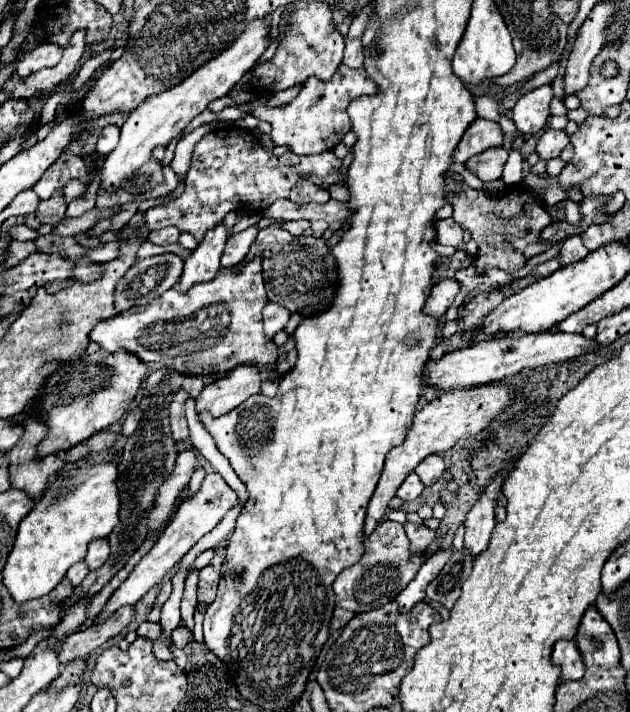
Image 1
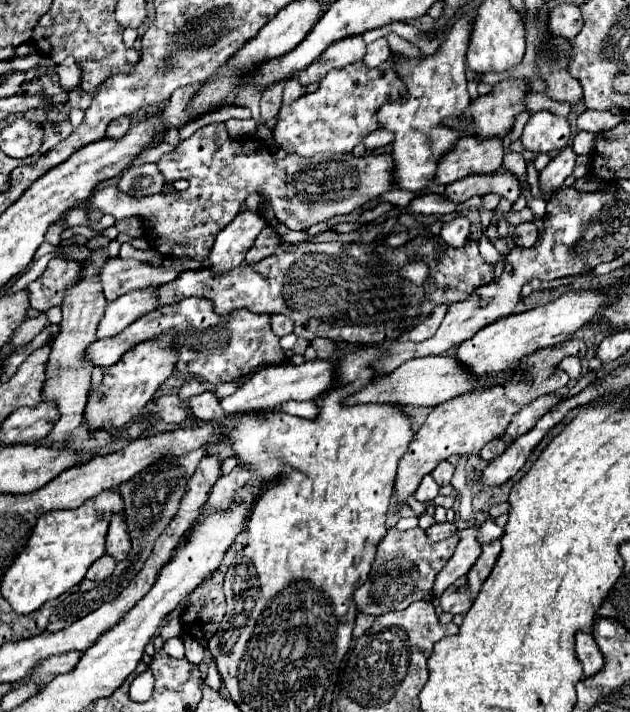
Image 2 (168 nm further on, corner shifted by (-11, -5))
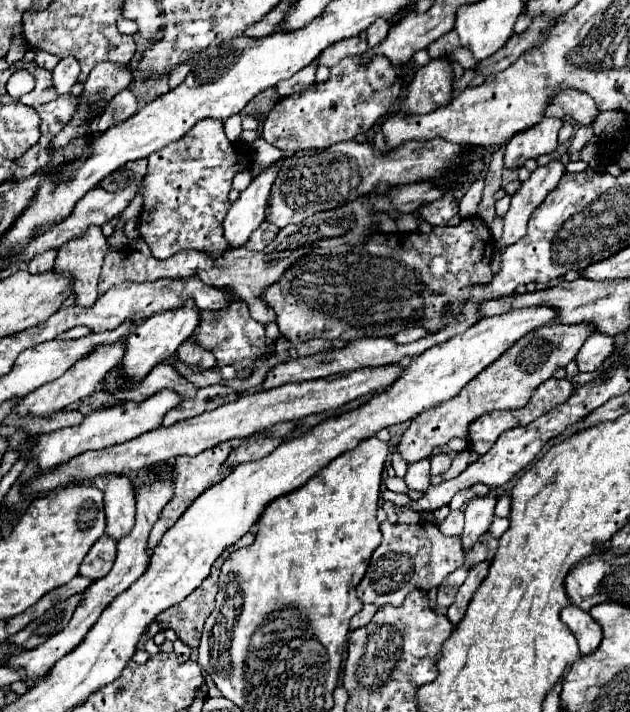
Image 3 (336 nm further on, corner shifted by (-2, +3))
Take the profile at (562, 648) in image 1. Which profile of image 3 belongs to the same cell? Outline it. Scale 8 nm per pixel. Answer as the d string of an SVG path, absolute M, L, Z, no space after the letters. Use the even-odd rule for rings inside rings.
M566 606L560 612L560 620L576 636L582 656L592 654L600 646L600 642L602 642L602 628L598 626L598 622L588 612L580 610L578 606Z

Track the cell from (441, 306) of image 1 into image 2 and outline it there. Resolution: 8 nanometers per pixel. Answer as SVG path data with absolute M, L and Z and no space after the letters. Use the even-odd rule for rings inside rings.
M441 304L439 308L435 308L435 312L431 312L431 316L429 316L427 320L423 320L423 322L417 324L415 328L411 328L411 330L409 330L409 340L413 340L413 342L423 342L423 340L427 340L429 336L433 336L433 334L437 332L437 328L439 328L439 324L441 324L447 308L449 308L447 304Z

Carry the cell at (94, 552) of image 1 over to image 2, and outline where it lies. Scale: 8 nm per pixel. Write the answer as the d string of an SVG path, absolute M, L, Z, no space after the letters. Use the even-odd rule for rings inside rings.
M113 516L111 524L109 524L109 532L107 532L107 552L109 556L115 558L115 562L121 562L127 558L131 548L129 542L129 528L125 524L123 516Z

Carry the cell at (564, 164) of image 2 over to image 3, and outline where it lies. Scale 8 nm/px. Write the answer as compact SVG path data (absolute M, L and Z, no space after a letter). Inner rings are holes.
M552 160L548 166L540 166L532 172L532 176L522 182L522 186L512 196L512 204L508 214L504 216L504 232L498 240L502 248L516 244L526 234L526 224L532 212L544 202L548 192L552 192L564 174L564 164L560 160Z

